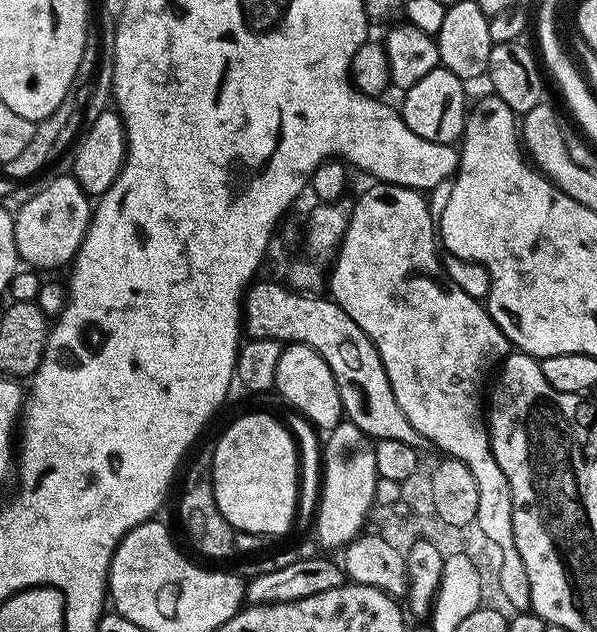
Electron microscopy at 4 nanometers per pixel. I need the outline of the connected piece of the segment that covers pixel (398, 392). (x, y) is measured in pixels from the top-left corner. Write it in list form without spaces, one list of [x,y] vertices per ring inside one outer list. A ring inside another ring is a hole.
[[[392,182],[371,185],[375,186],[369,187],[359,199],[354,199],[343,244],[329,270],[330,297],[373,340],[385,364],[397,404],[401,404],[401,412],[409,416],[409,424],[413,424],[432,447],[435,445],[444,450],[444,455],[461,460],[471,469],[473,480],[477,480],[474,523],[501,547],[504,567],[514,567],[519,561],[519,553],[513,540],[513,492],[509,492],[509,480],[505,480],[505,472],[501,472],[501,464],[497,464],[491,451],[489,422],[485,417],[485,391],[493,371],[509,353],[508,340],[501,328],[497,328],[486,305],[461,292],[443,269],[441,246],[437,241],[437,218],[433,210],[431,214],[430,204],[423,199],[426,197],[418,190]]]

